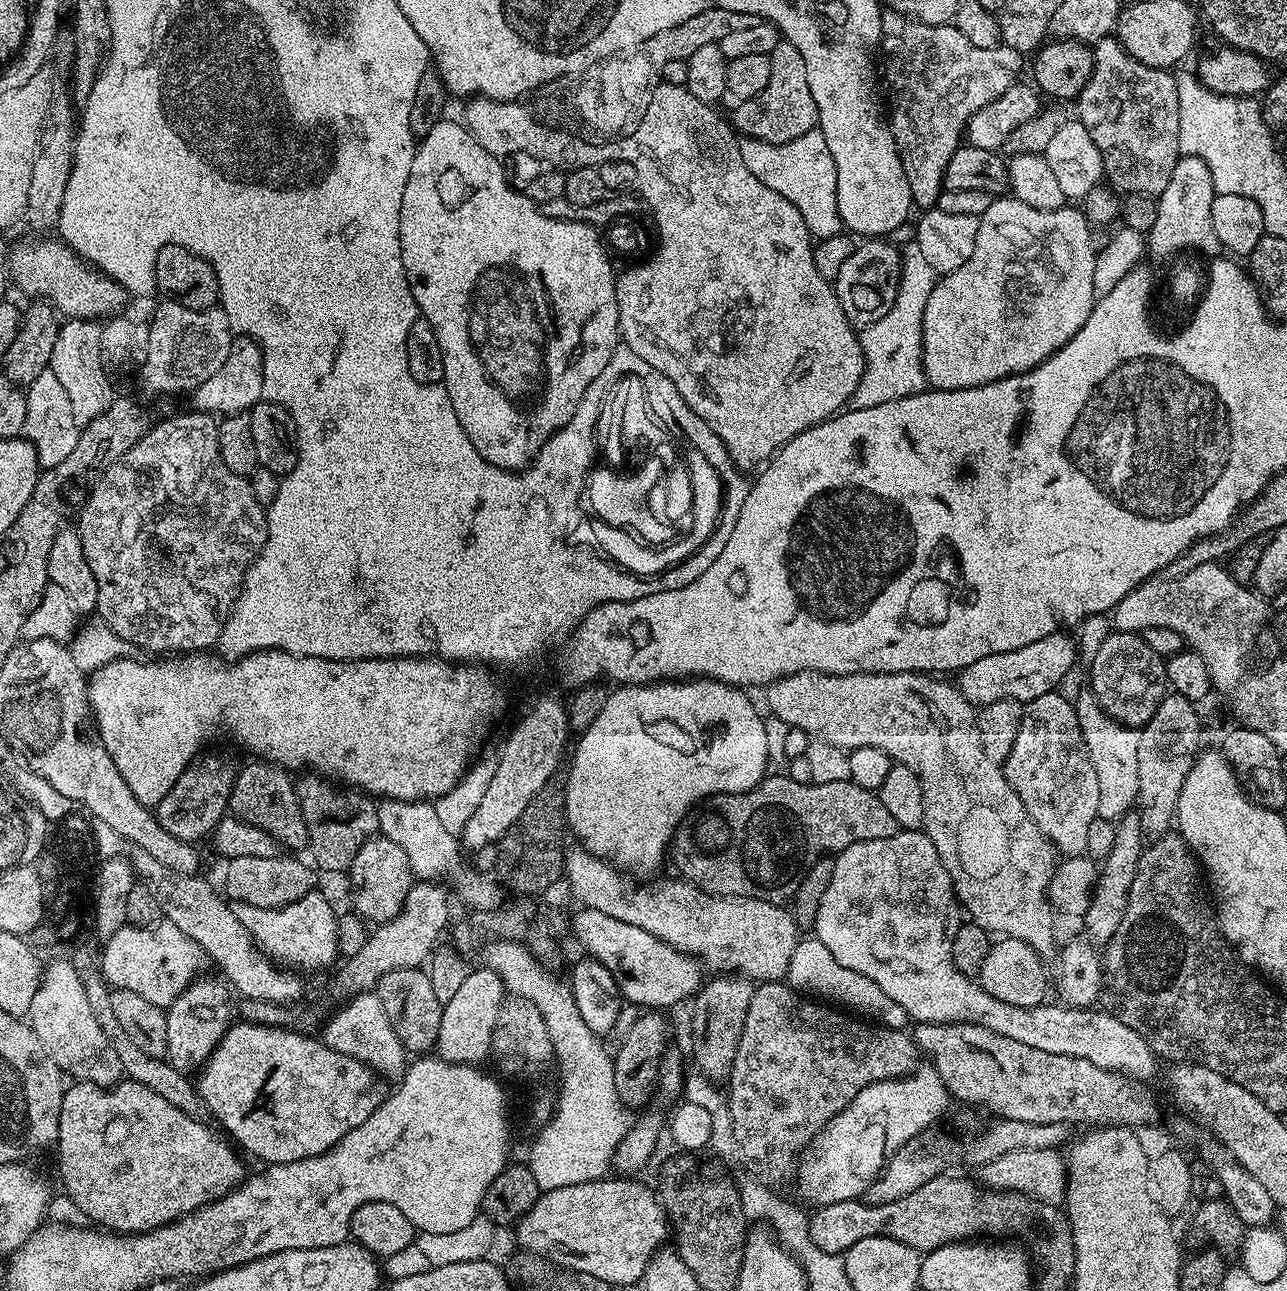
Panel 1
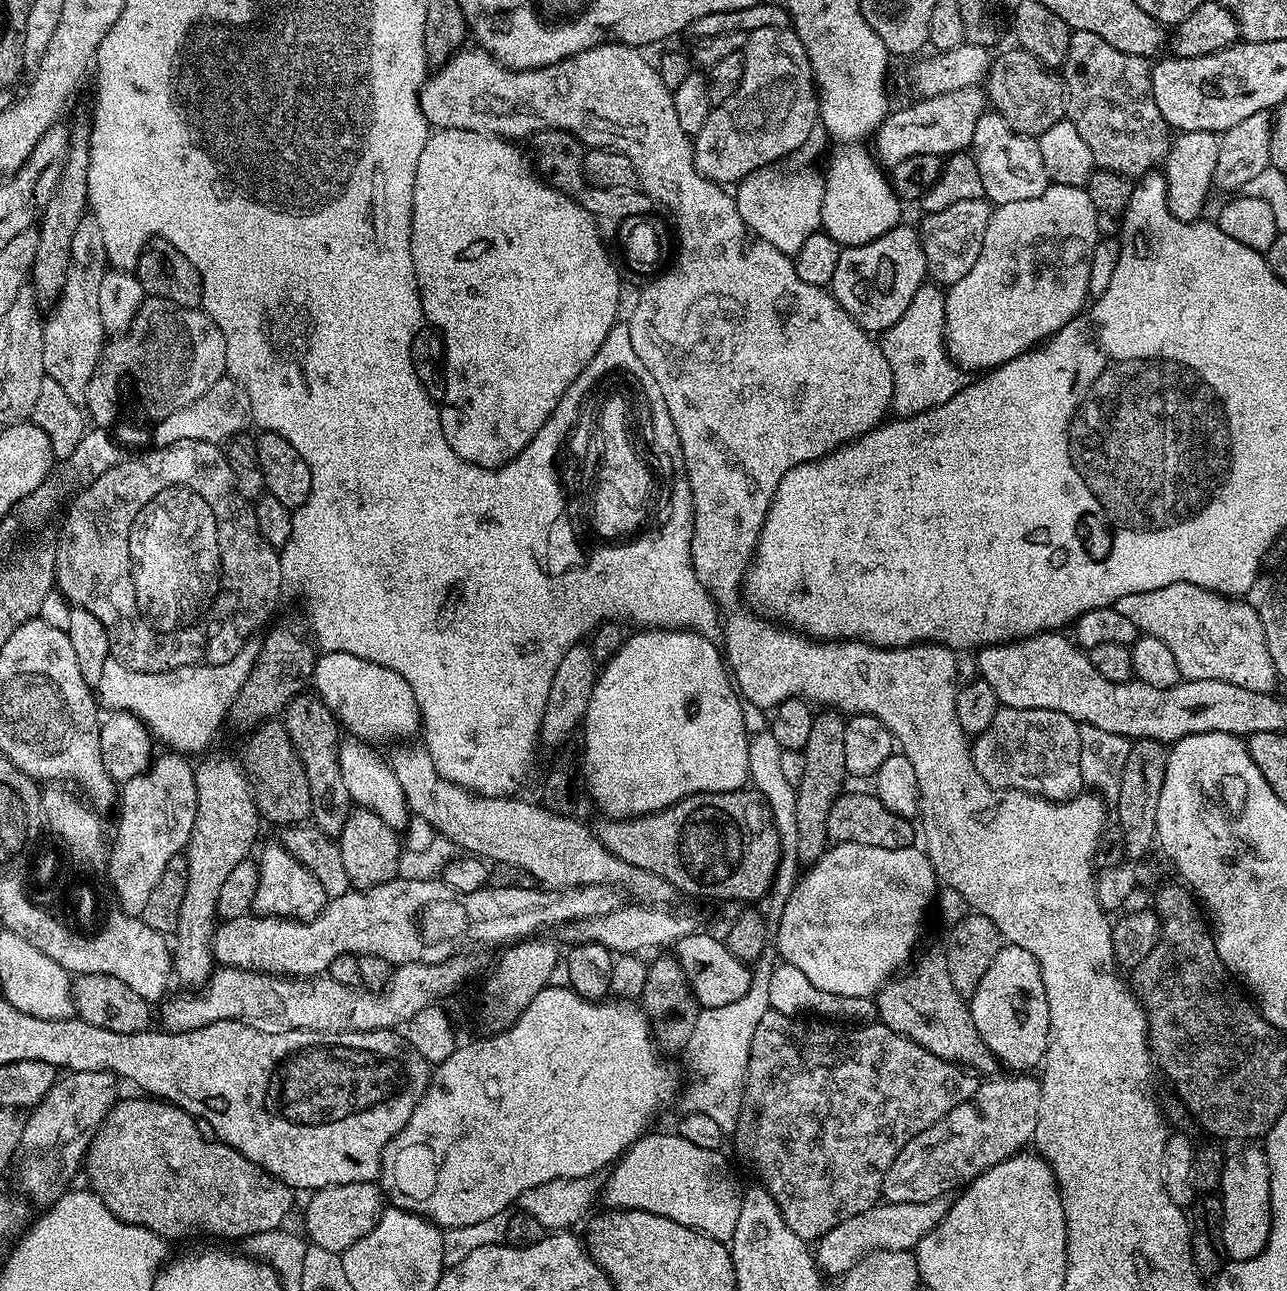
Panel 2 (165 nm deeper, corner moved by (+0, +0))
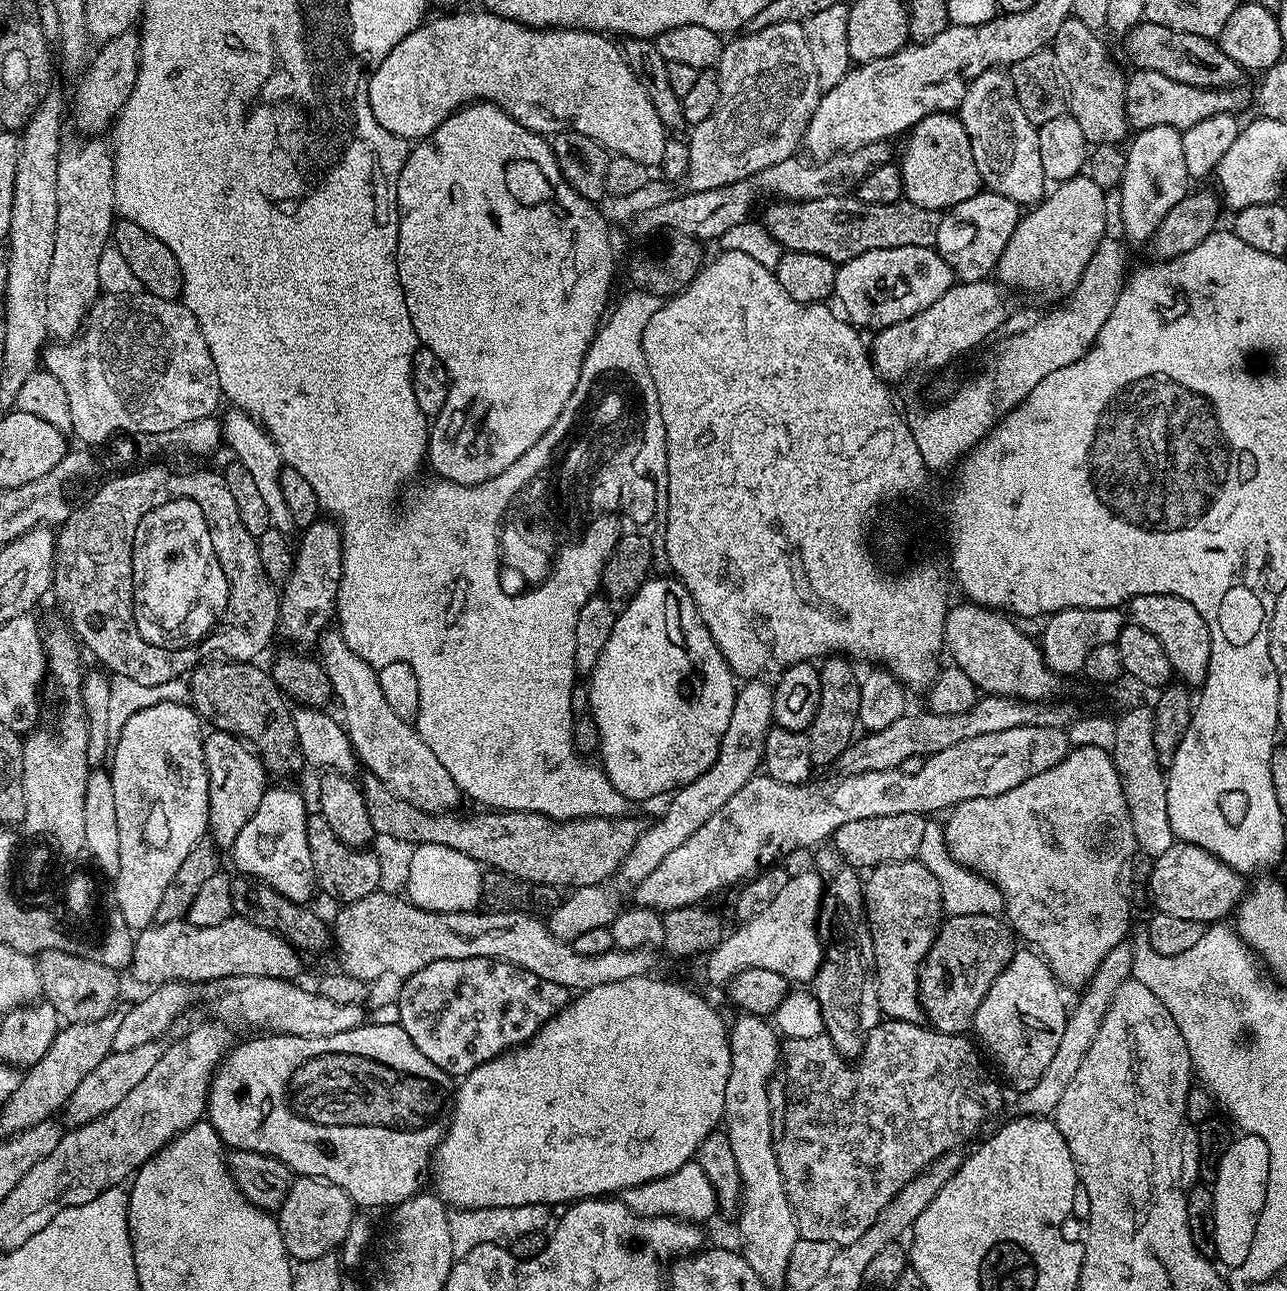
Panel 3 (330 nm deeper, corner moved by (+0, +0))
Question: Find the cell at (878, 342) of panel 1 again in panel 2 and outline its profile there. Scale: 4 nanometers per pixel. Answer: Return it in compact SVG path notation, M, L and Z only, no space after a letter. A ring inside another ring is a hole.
M925 282L920 287L918 294L906 306L906 314L898 318L894 326L890 326L879 337L880 349L886 354L886 362L890 362L894 374L894 394L892 395L892 408L895 415L900 418L917 416L931 408L937 408L939 404L950 402L954 394L964 389L966 383L965 369L954 363L948 356L948 346L944 339L944 327L946 326L946 302L945 289L935 282Z

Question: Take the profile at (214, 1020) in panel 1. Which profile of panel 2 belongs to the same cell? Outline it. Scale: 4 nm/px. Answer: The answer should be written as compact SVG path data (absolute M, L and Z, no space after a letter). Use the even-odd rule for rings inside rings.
M205 755L196 769L196 813L194 826L188 839L186 855L188 857L188 873L186 874L186 894L182 894L182 910L178 910L178 926L174 933L174 947L172 953L172 971L175 983L180 983L184 990L203 988L206 981L212 977L214 961L212 959L212 939L216 933L218 917L218 893L222 890L230 870L238 866L238 862L249 859L252 843L260 832L262 817L256 808L252 791L248 785L248 778L239 763L236 764L228 756Z

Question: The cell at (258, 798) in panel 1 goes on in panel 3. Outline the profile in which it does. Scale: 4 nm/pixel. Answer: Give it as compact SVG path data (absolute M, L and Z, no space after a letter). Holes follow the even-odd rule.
M221 659L219 662L205 662L190 673L192 684L196 687L194 707L205 721L212 723L213 729L230 732L247 742L258 753L269 777L292 776L299 768L305 767L304 755L298 746L298 730L294 730L293 709L288 708L289 701L281 692L271 671L259 668L256 662L237 662Z

